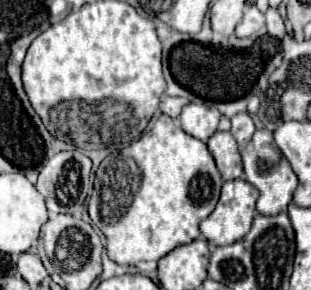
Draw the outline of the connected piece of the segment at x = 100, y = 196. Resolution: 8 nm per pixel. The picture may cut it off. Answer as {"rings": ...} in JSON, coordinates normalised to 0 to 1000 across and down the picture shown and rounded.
{"rings":[[[521,393],[502,428],[424,490],[412,510],[386,517],[347,566],[341,545],[309,586],[302,655],[283,703],[283,738],[296,772],[341,814],[341,876],[360,903],[392,917],[431,917],[450,897],[514,897],[566,848],[605,841],[643,814],[637,772],[688,724],[714,648],[707,593],[682,566],[682,531],[662,497],[598,462],[572,414]]]}

